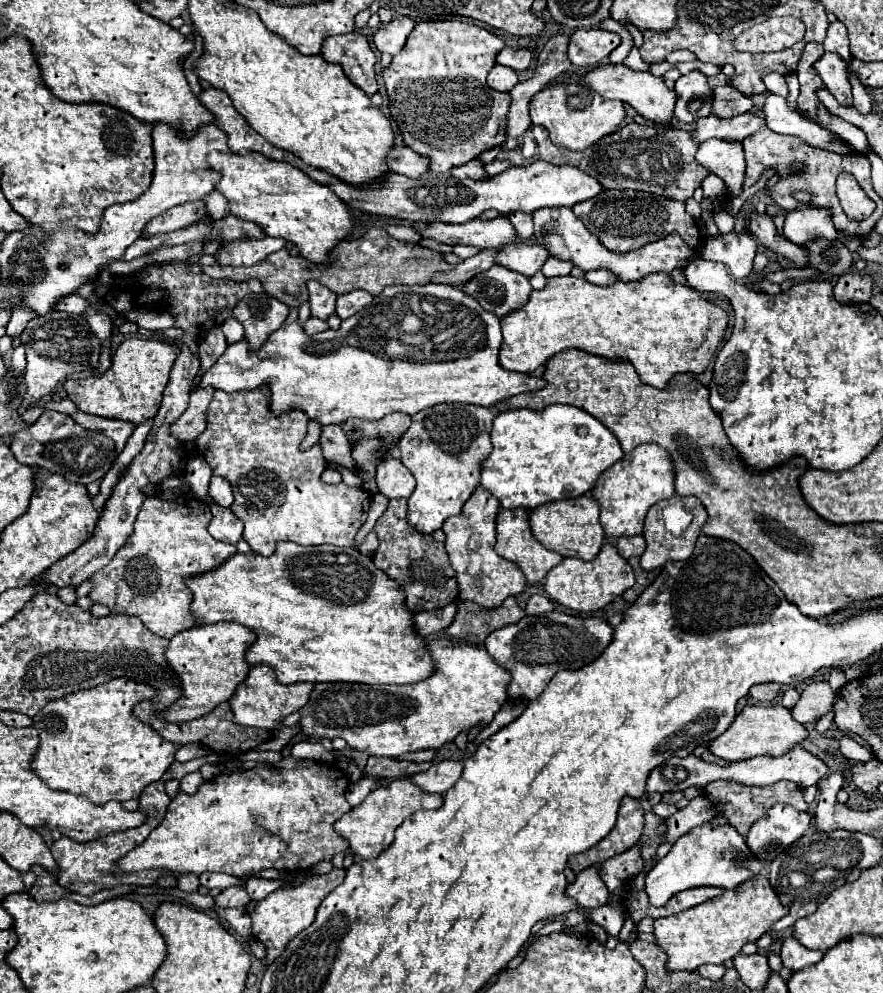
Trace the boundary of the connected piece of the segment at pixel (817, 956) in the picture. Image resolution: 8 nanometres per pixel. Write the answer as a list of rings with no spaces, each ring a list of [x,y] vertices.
[[[793,935],[787,937],[783,941],[783,947],[781,947],[781,959],[783,959],[783,965],[791,971],[799,971],[807,965],[815,965],[823,959],[823,951],[813,951],[813,949],[807,949],[803,947]]]

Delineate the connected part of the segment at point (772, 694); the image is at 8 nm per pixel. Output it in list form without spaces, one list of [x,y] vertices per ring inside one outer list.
[[[761,683],[761,685],[751,687],[749,695],[751,695],[753,699],[757,699],[757,701],[771,703],[771,701],[775,701],[775,697],[779,695],[779,689],[781,689],[779,683]]]

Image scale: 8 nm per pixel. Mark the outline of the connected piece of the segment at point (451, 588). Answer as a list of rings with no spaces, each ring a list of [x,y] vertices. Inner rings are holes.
[[[391,499],[387,511],[375,525],[379,537],[379,549],[373,555],[373,563],[385,571],[391,579],[403,585],[407,593],[407,607],[413,613],[445,607],[457,599],[457,579],[449,563],[443,543],[437,543],[431,535],[415,531],[407,523],[407,499]]]

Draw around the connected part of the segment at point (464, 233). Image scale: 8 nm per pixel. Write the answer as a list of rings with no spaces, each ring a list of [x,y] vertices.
[[[497,217],[491,221],[473,219],[463,225],[447,225],[447,223],[415,223],[415,229],[423,233],[423,237],[435,239],[447,245],[473,245],[479,249],[493,249],[513,243],[517,239],[517,231],[505,217]]]

